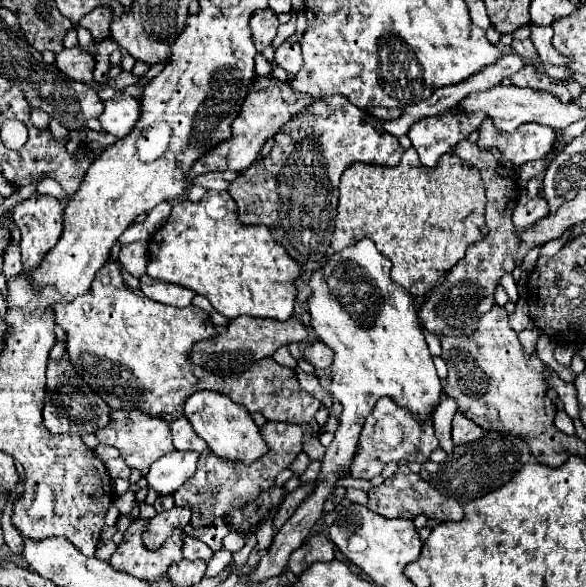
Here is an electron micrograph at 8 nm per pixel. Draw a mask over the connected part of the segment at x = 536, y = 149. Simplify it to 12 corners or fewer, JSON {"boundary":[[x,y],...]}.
{"boundary":[[488,119],[478,133],[480,149],[496,147],[514,167],[544,159],[556,131],[520,125],[512,135],[496,135]]}

